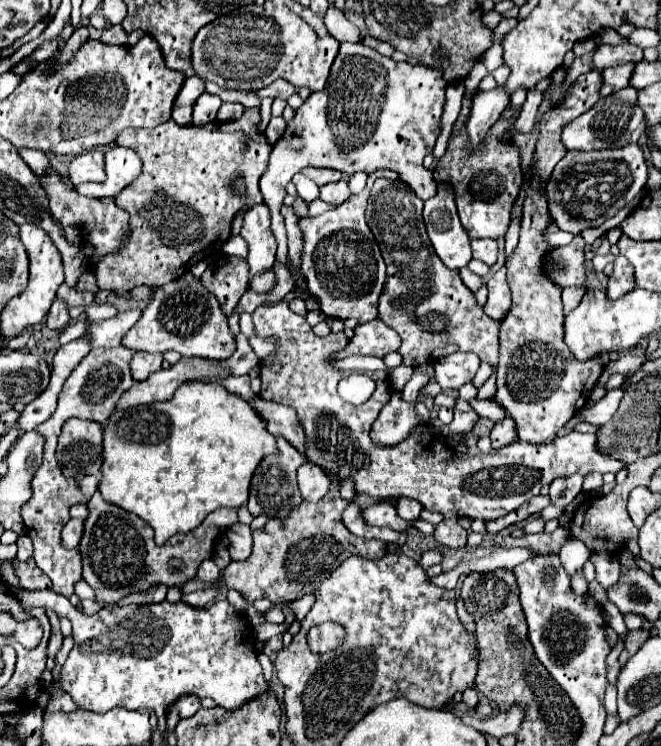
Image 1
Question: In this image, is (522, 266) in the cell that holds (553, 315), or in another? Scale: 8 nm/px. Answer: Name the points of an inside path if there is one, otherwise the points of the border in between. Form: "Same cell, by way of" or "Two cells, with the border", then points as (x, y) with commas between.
Same cell, by way of (542, 292)

